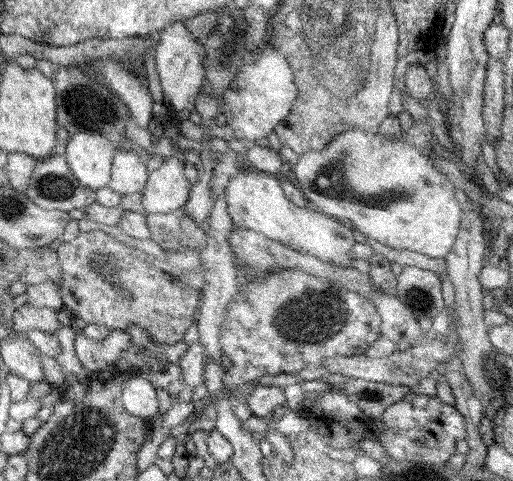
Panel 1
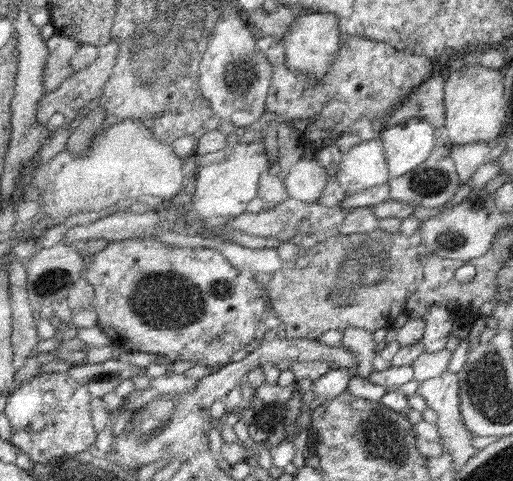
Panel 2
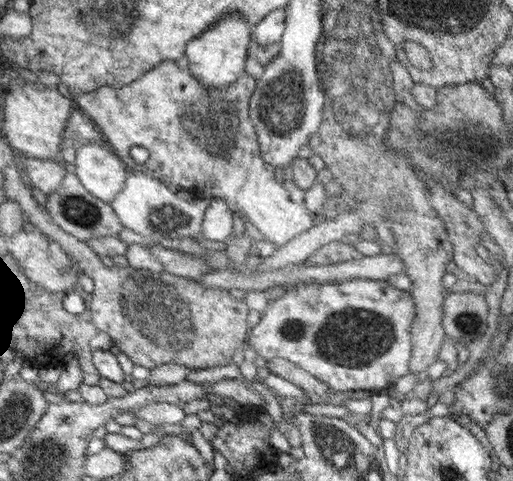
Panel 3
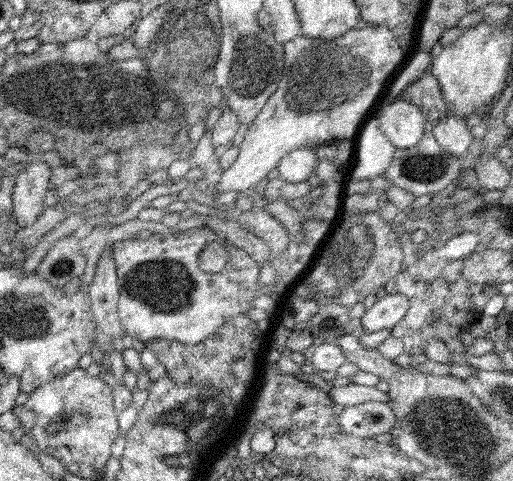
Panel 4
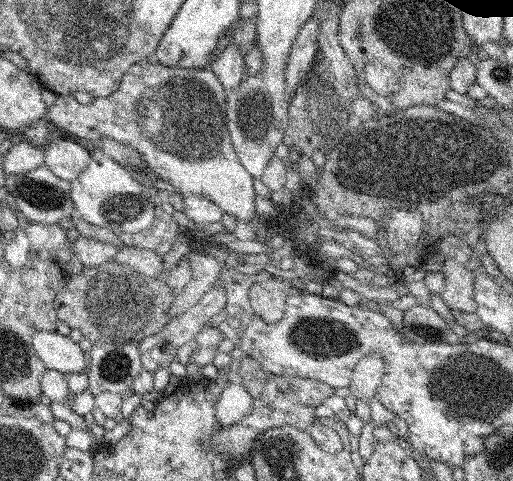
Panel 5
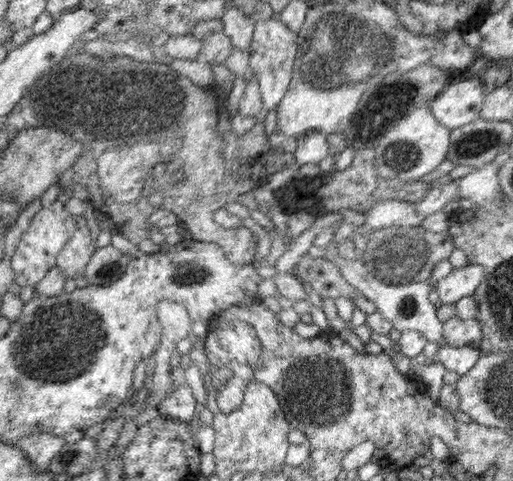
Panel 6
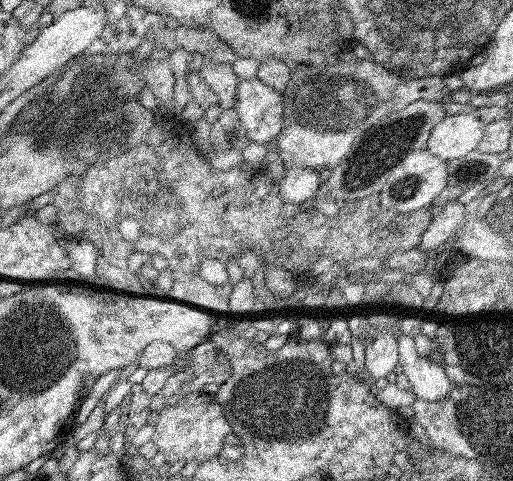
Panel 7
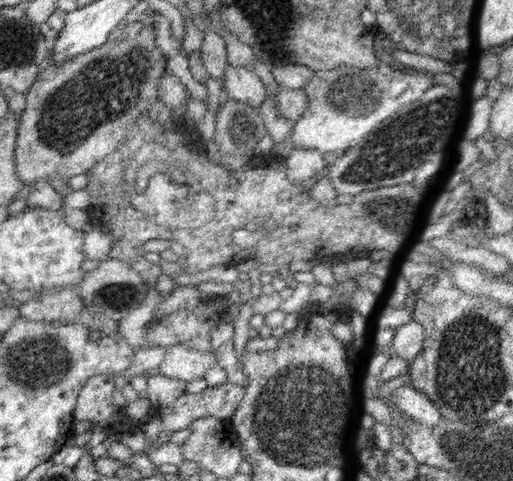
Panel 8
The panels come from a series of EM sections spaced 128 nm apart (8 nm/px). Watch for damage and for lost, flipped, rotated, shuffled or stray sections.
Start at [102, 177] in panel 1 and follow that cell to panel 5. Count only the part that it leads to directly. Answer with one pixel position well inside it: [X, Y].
[65, 159]

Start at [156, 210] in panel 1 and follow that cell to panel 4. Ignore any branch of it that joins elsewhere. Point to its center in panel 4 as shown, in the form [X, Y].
[297, 166]

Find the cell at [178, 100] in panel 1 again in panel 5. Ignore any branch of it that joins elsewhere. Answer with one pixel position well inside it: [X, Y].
[212, 6]

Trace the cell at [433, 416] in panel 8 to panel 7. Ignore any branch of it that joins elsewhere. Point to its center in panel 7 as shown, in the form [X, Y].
[427, 379]

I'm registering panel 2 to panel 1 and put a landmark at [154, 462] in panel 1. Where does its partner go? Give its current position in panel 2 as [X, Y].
[307, 458]

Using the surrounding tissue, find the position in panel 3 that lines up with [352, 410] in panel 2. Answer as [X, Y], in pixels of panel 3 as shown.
[160, 445]

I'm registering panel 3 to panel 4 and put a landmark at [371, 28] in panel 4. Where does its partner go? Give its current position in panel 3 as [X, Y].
[173, 62]

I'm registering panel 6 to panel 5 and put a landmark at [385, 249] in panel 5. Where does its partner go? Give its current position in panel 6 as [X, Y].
[136, 191]

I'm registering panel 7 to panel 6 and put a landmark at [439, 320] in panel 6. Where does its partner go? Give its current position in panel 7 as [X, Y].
[412, 334]

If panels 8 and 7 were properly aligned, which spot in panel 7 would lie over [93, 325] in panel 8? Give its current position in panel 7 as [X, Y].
[88, 313]

